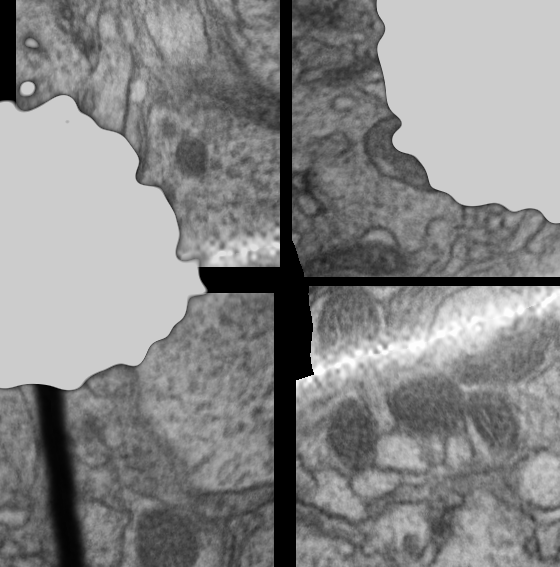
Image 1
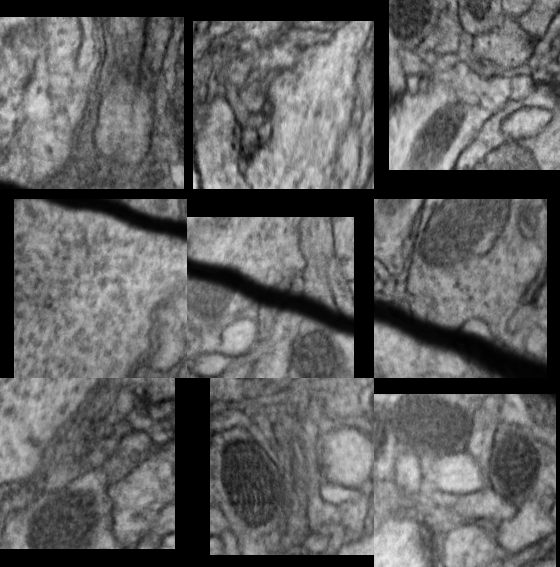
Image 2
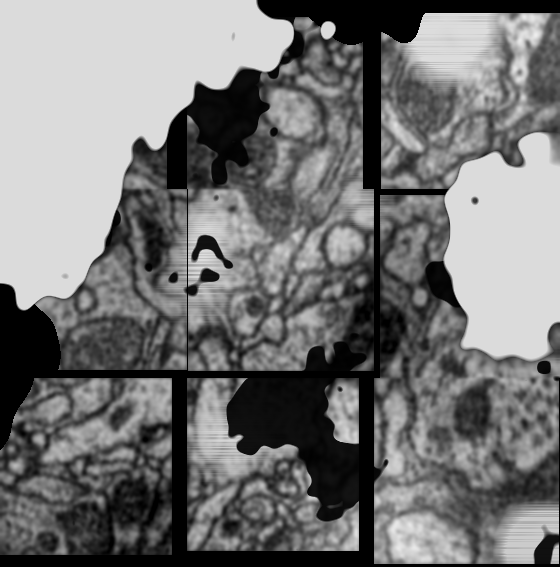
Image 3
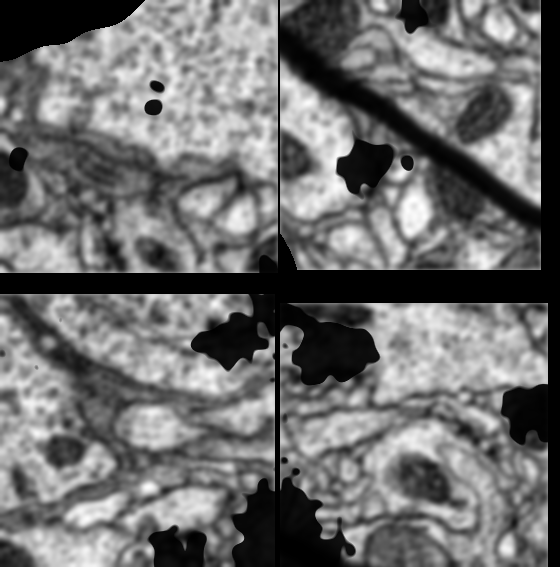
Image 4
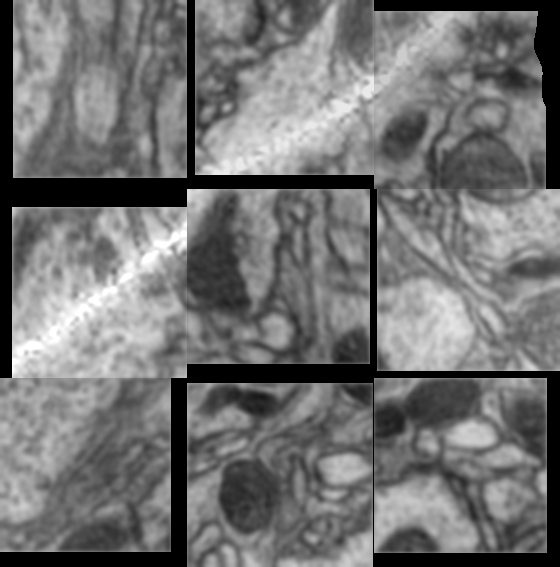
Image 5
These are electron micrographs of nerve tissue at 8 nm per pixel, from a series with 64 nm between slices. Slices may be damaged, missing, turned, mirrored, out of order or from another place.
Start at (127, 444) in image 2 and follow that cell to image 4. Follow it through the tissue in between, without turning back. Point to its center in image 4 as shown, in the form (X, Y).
(58, 212)

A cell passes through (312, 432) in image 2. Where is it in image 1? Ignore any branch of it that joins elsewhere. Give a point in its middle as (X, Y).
(26, 537)

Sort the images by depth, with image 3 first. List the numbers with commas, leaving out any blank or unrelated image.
3, 1, 2, 5, 4

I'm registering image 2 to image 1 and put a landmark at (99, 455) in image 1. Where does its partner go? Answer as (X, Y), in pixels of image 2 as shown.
(138, 419)

